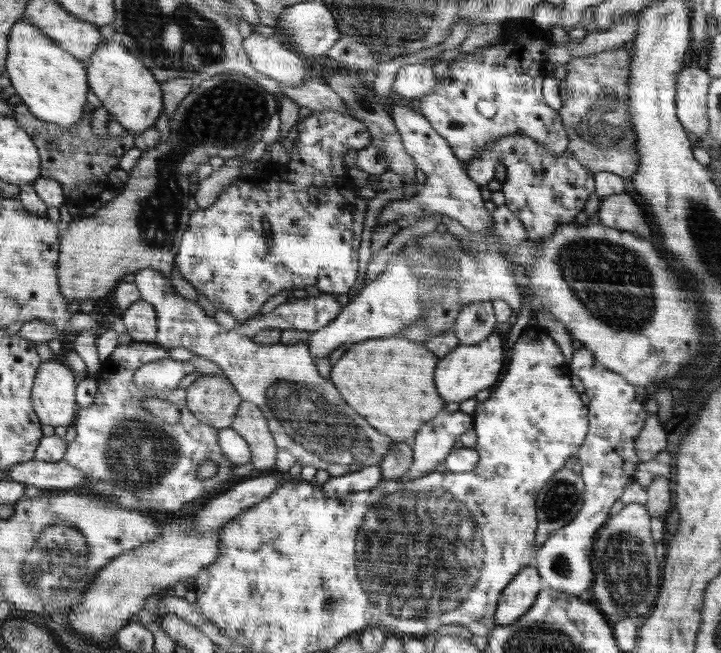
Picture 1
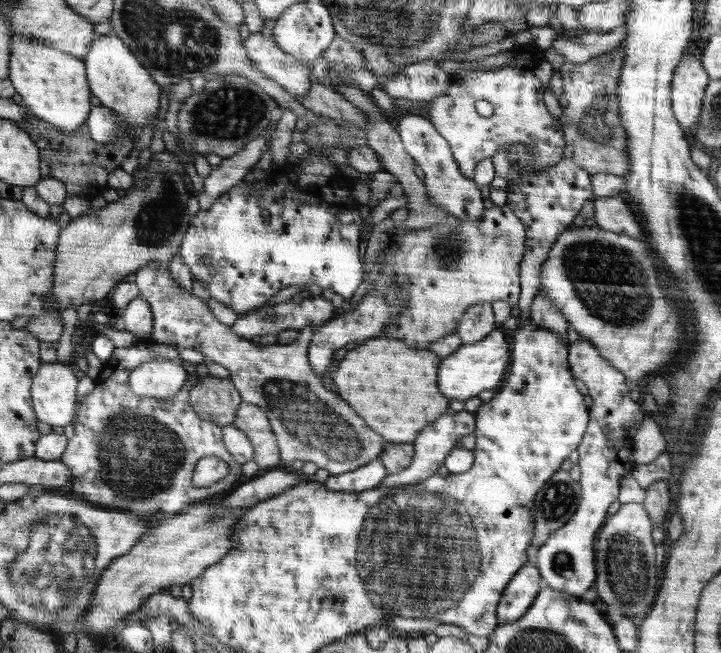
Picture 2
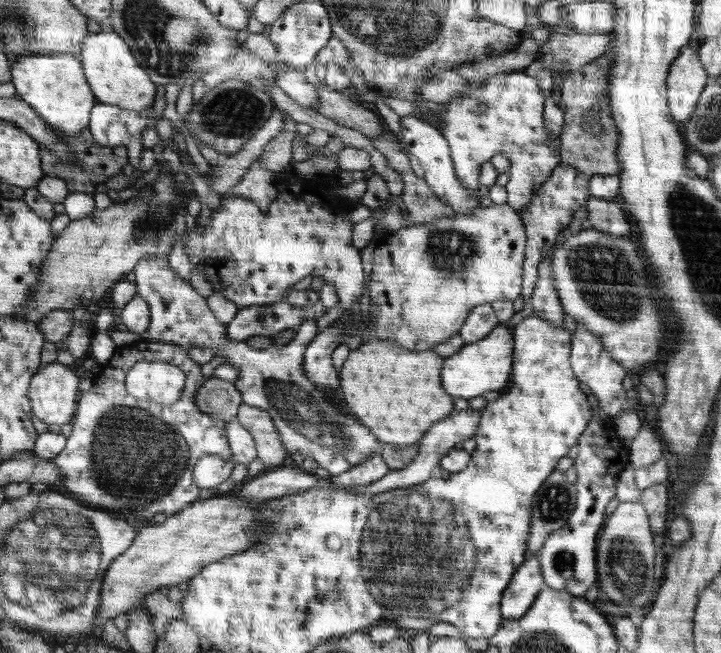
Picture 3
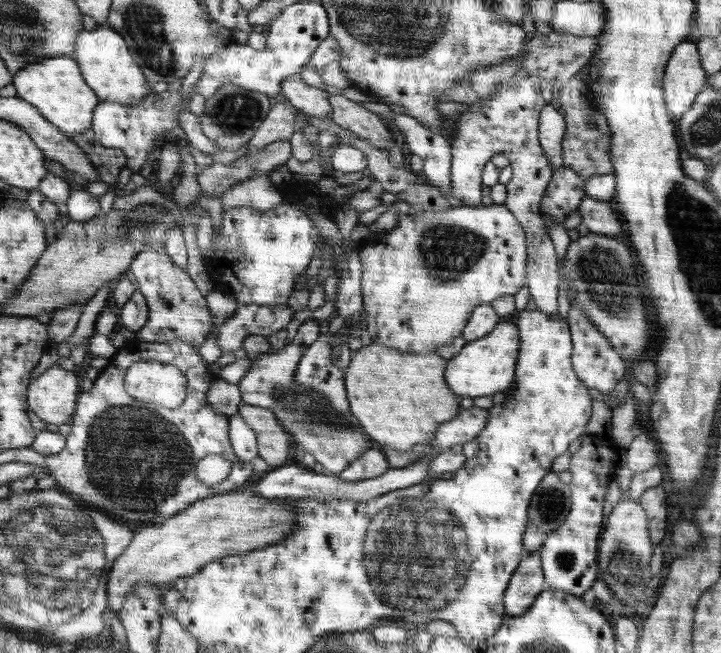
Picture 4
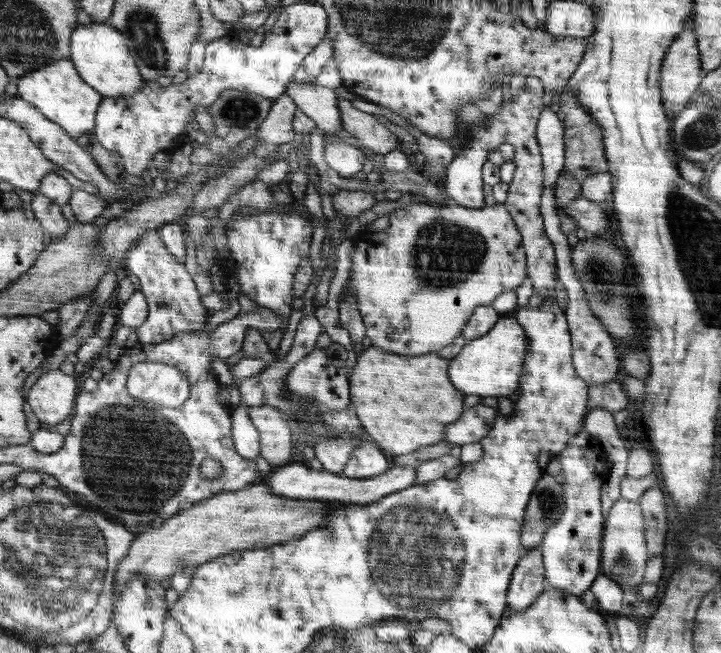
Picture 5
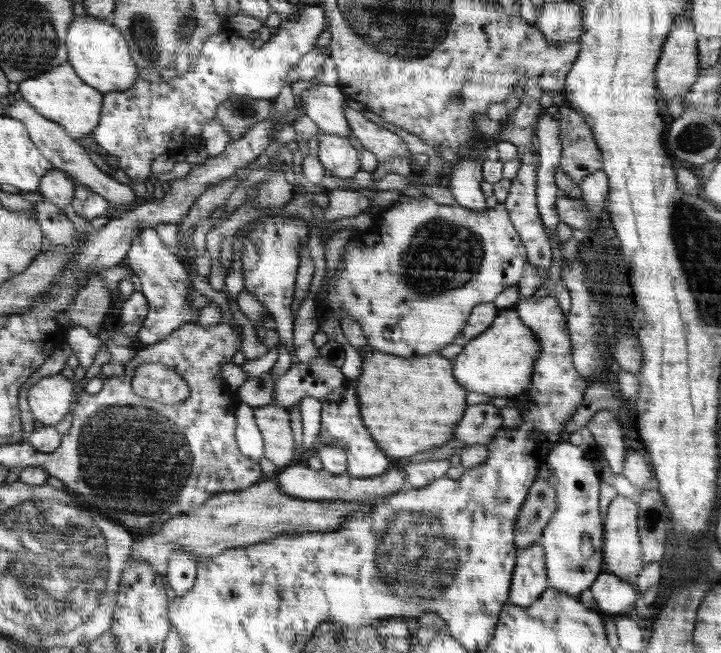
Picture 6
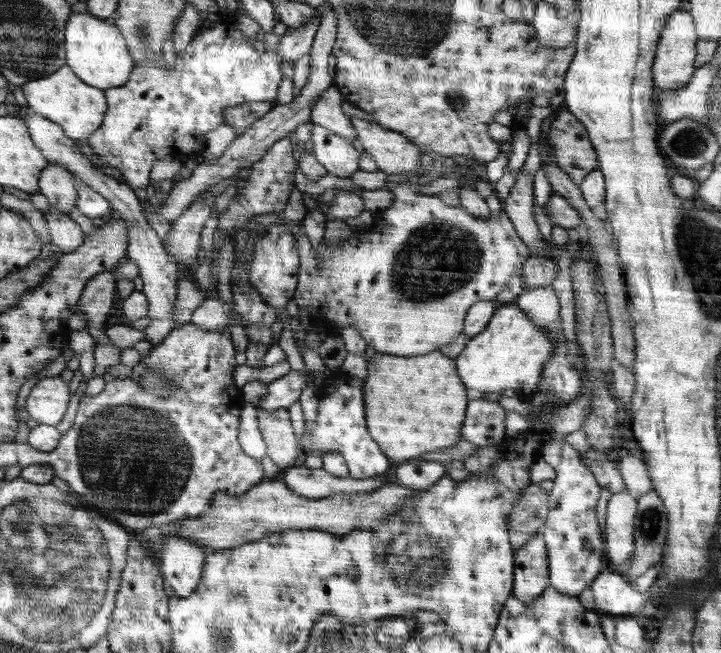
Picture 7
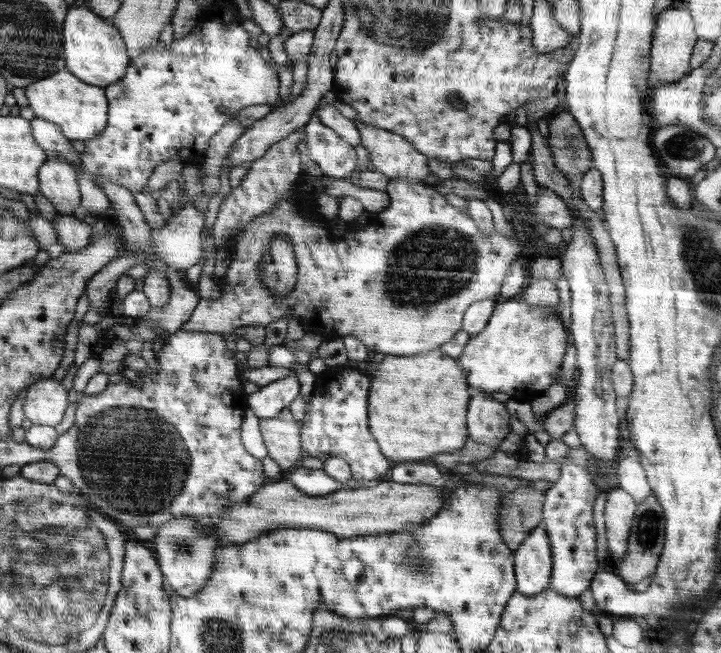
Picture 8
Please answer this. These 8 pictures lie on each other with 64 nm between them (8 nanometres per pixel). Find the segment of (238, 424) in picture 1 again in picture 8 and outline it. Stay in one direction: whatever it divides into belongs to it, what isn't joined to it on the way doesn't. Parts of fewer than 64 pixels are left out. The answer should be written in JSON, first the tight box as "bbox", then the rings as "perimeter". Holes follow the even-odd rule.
{"bbox":[260,409,302,471],"perimeter":[[[290,409],[280,410],[276,418],[260,420],[260,427],[270,458],[273,458],[283,471],[296,466],[302,456],[302,442],[300,426],[294,420]]]}

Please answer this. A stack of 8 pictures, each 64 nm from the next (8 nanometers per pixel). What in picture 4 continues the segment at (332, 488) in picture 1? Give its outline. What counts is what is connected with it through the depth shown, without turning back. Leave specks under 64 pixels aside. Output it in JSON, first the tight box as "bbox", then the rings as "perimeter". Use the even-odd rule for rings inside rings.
{"bbox":[337,448,389,482],"perimeter":[[[370,448],[337,476],[345,482],[360,482],[381,476],[389,469],[388,458],[384,456],[386,454],[380,454],[380,450]]]}

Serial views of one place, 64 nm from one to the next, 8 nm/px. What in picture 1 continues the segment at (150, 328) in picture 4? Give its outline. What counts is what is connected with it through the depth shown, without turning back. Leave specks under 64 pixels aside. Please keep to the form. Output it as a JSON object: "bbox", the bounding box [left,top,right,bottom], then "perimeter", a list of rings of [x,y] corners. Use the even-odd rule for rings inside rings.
{"bbox":[134,269,392,477],"perimeter":[[[145,269],[134,276],[134,283],[139,288],[141,299],[153,303],[157,312],[156,344],[166,348],[186,347],[197,356],[202,356],[218,363],[224,376],[233,384],[243,401],[253,402],[259,406],[268,419],[269,429],[274,431],[274,438],[280,449],[278,453],[278,470],[273,473],[284,476],[289,468],[296,464],[313,465],[317,469],[326,470],[330,477],[343,476],[365,469],[374,464],[380,464],[392,446],[392,440],[380,432],[376,432],[362,416],[358,416],[338,394],[338,390],[330,379],[322,378],[314,364],[309,342],[294,345],[261,345],[252,338],[240,335],[235,329],[226,330],[215,318],[206,315],[202,305],[192,299],[182,297],[173,284],[168,282],[160,272]]]}

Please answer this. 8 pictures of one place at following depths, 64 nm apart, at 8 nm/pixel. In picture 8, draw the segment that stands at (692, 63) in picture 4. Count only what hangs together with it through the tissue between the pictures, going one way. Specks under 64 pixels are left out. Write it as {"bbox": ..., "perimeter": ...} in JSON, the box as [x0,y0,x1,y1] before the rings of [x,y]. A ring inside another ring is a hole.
{"bbox":[650,3,698,83],"perimeter":[[[678,3],[658,14],[658,22],[654,27],[654,38],[650,47],[650,70],[654,72],[656,83],[672,83],[679,81],[690,73],[690,57],[693,56],[698,36],[696,23],[686,3]]]}

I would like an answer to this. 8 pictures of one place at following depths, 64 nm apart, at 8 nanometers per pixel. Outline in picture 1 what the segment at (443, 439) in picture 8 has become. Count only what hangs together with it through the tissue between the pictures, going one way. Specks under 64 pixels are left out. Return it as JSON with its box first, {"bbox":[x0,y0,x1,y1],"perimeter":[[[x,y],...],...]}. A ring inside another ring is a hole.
{"bbox":[330,337,446,442],"perimeter":[[[401,337],[355,343],[332,366],[330,380],[342,390],[342,398],[346,398],[358,414],[370,418],[370,426],[398,442],[410,440],[418,428],[432,420],[446,404],[434,386],[434,370],[440,358],[432,352],[428,352],[424,344]]]}

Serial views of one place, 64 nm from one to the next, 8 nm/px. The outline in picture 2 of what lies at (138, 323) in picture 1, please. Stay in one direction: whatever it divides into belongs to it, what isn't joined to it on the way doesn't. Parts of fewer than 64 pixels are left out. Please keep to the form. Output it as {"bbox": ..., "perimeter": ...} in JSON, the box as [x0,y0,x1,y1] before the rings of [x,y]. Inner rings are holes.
{"bbox":[118,296,154,341],"perimeter":[[[138,296],[118,313],[124,320],[126,331],[135,335],[139,341],[150,341],[154,318],[152,307],[146,299]]]}

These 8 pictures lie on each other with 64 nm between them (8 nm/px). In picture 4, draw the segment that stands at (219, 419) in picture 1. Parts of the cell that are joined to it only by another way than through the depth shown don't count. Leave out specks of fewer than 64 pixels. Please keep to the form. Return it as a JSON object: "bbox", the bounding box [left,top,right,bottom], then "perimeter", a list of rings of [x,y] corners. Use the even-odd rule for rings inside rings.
{"bbox":[206,376,243,417],"perimeter":[[[216,376],[210,391],[206,392],[206,401],[216,413],[231,417],[239,411],[243,403],[239,385],[226,382]]]}

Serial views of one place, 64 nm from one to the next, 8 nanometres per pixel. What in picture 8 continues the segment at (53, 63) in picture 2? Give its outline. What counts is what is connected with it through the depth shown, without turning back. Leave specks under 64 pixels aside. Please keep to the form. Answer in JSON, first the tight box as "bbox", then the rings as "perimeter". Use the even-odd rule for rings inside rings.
{"bbox":[24,68,108,141],"perimeter":[[[64,68],[48,78],[34,82],[24,88],[29,102],[29,115],[54,122],[71,140],[88,141],[98,137],[108,126],[108,99],[104,88],[82,82],[77,75]]]}

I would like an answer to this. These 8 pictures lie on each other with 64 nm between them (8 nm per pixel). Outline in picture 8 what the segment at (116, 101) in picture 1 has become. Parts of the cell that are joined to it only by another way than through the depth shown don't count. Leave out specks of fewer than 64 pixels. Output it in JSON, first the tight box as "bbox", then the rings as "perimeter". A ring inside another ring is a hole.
{"bbox":[64,7,130,88],"perimeter":[[[70,7],[64,26],[65,68],[82,82],[106,88],[122,80],[130,66],[126,46],[117,28],[89,7]]]}

